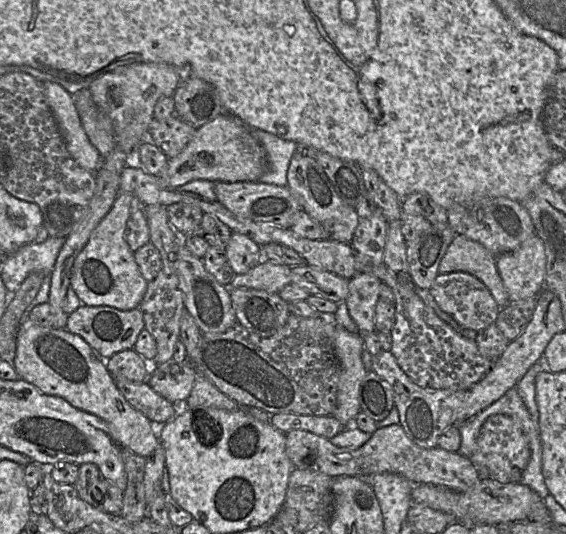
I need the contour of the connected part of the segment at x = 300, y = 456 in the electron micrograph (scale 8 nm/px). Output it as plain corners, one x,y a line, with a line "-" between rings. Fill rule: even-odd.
399,423
377,428
371,434
370,439
358,449
338,447
332,444
329,439
306,430
293,429
285,433
285,435
286,453
295,468
318,471
333,478
342,476
371,477
377,473
389,472
402,475
414,485
431,484
460,492
470,489
480,479
468,458
462,456
459,452
448,452
438,447
419,447
406,435

